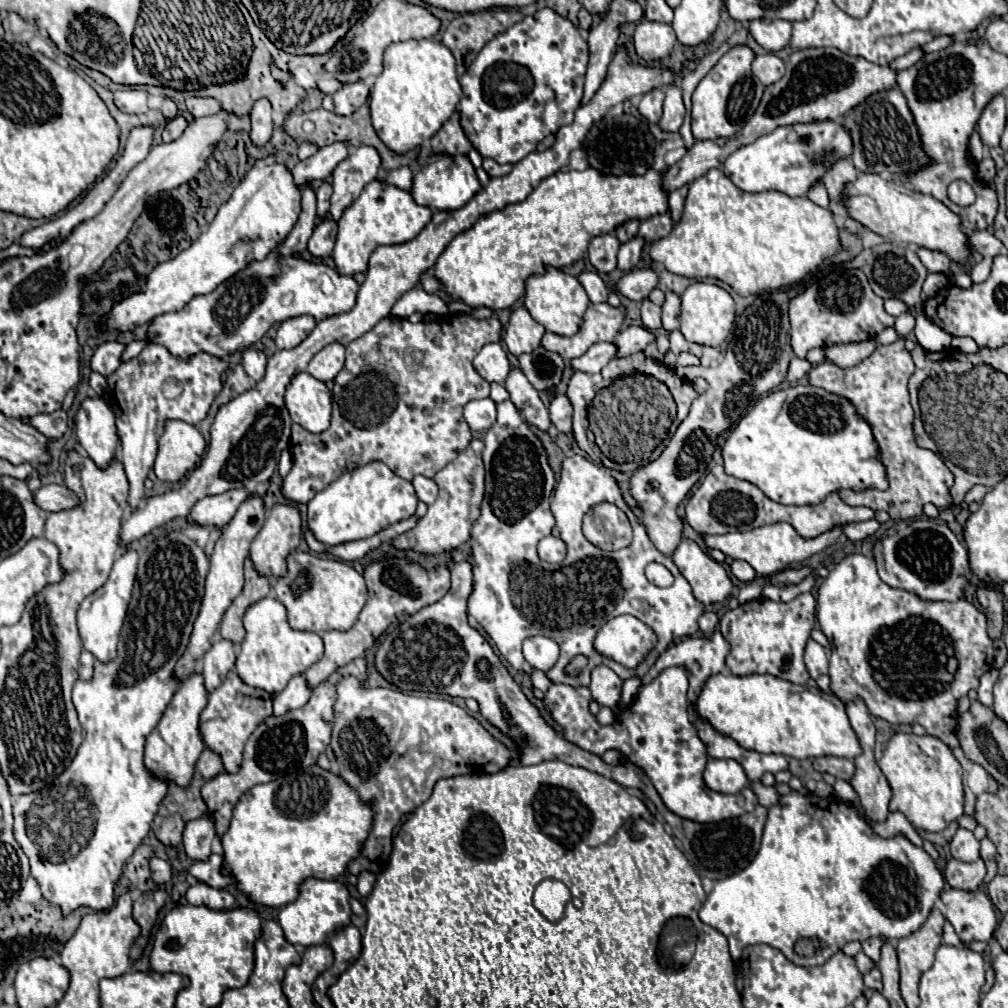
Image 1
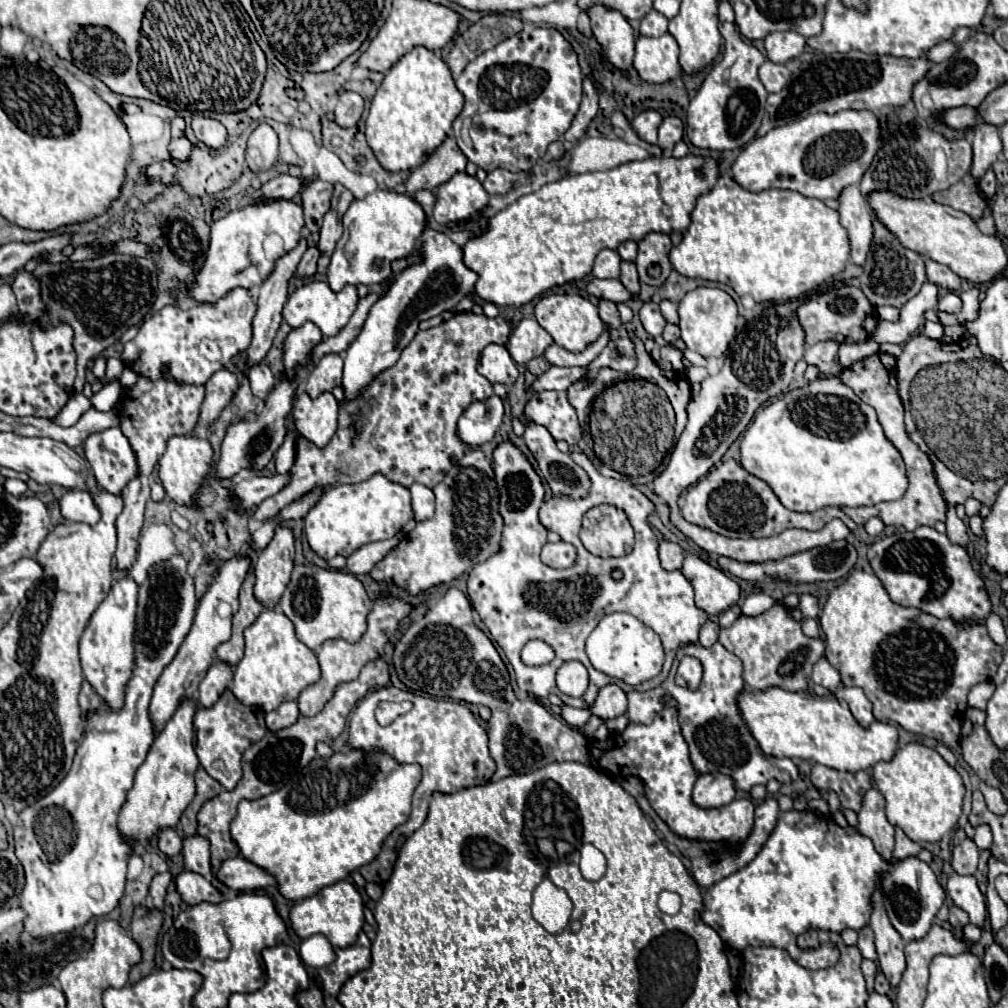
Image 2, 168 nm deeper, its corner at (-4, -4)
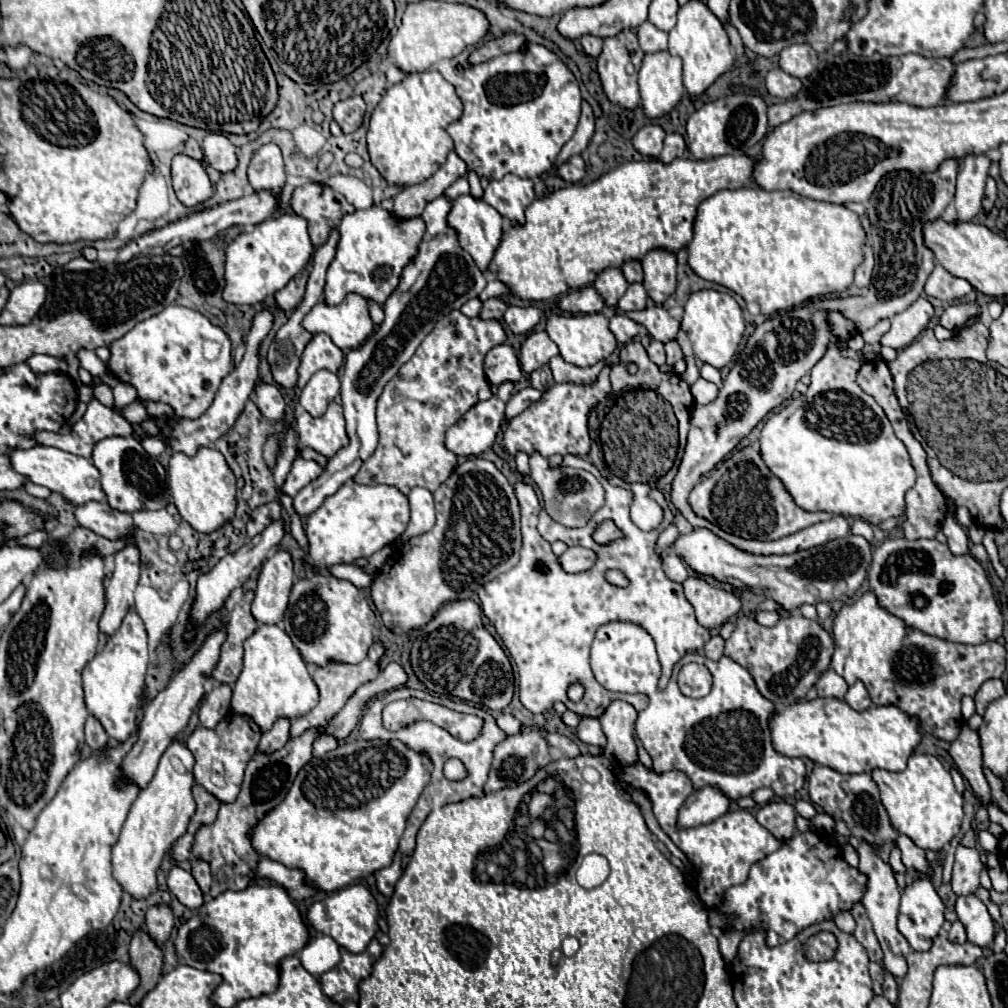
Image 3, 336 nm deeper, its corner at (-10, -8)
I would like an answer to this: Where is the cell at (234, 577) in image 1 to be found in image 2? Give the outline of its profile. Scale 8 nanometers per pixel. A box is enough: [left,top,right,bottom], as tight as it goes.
[148,556,248,732]

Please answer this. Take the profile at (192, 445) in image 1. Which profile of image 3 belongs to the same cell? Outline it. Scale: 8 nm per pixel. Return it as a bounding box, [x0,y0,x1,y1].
[168,446,236,532]

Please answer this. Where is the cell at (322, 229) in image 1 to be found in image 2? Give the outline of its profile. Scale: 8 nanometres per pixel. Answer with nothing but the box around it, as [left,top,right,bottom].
[296,246,320,278]

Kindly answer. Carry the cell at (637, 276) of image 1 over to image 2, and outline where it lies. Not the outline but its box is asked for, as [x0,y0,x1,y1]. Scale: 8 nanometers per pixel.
[586,278,628,302]

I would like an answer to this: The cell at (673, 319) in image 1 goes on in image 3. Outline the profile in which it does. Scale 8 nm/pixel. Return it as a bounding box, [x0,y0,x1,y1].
[666,340,684,366]

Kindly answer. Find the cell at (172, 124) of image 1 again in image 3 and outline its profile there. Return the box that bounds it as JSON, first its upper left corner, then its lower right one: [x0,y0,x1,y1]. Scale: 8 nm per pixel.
[172,154,214,206]

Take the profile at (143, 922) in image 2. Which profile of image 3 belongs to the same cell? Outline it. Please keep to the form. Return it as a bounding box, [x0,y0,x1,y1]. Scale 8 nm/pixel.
[128,928,164,1006]

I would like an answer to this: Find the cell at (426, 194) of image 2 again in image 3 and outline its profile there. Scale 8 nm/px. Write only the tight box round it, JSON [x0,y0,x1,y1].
[444,178,468,202]

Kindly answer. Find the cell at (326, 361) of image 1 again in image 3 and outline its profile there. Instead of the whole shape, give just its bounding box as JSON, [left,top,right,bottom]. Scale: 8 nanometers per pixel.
[298,370,340,416]

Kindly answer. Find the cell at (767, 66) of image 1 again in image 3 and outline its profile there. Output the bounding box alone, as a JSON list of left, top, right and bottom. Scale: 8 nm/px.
[766,68,802,98]

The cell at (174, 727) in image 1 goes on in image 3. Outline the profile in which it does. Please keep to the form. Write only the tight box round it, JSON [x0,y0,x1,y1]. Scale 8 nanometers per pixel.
[112,738,196,898]

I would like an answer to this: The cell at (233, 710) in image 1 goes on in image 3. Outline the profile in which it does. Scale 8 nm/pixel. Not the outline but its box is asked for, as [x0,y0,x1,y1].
[186,712,262,802]

